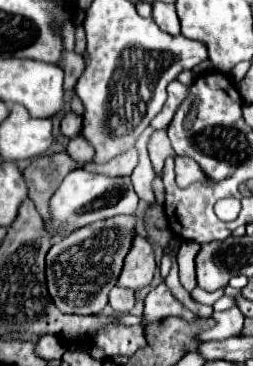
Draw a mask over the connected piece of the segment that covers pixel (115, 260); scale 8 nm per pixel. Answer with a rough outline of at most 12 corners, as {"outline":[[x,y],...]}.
{"outline":[[113,216],[53,244],[47,288],[65,314],[99,314],[135,240]]}

